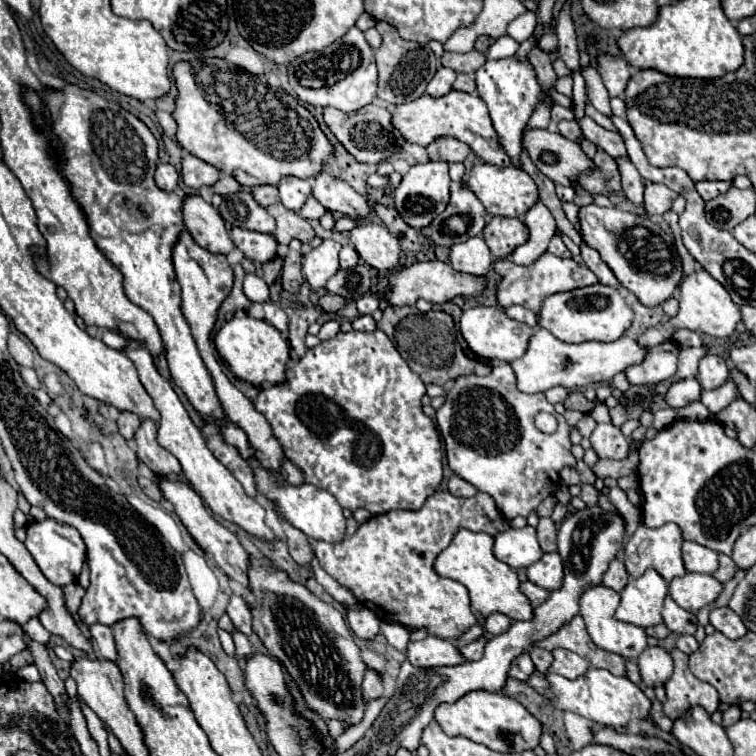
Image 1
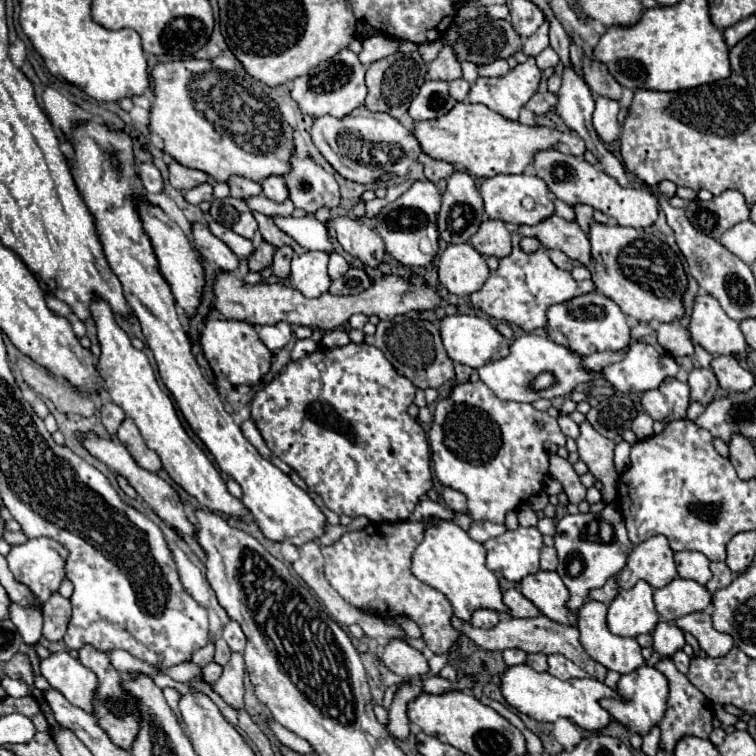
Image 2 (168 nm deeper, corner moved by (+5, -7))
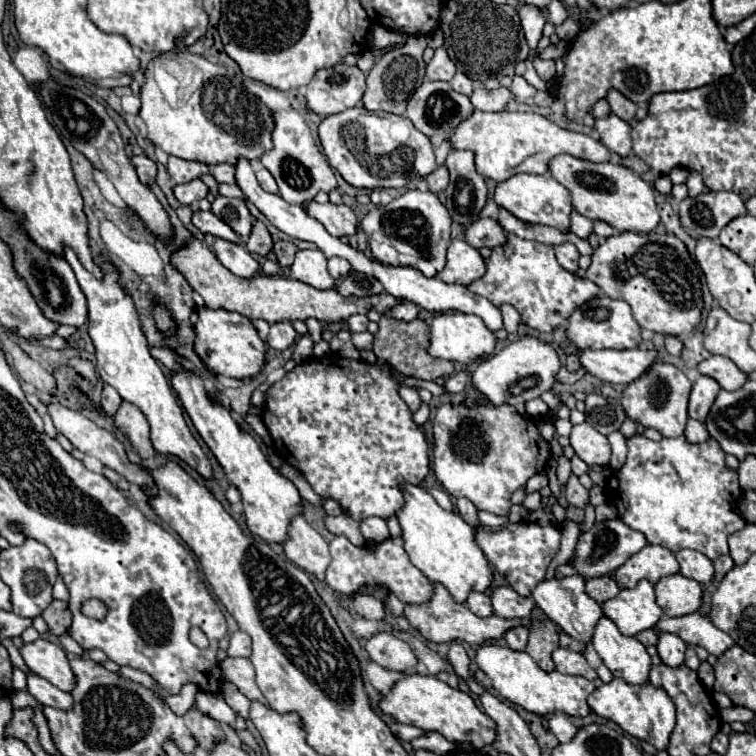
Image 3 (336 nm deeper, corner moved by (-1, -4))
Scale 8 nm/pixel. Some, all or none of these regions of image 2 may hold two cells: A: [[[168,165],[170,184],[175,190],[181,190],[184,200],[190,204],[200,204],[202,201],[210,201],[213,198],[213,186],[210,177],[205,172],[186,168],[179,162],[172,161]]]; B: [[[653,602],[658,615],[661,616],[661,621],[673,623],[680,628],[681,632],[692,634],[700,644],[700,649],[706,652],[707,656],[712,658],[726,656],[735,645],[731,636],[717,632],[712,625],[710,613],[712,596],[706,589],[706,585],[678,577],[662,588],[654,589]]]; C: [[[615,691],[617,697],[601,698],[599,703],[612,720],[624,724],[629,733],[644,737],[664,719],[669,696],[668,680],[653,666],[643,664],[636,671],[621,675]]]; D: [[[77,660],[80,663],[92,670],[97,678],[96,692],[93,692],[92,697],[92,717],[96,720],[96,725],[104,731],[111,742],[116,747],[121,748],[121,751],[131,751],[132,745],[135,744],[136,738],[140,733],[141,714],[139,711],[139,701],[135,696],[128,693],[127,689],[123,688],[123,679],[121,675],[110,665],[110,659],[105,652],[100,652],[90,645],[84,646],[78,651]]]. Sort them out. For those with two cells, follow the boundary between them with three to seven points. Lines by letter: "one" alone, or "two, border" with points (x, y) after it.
A: two, border (209, 182), (199, 183), (182, 191)
B: two, border (709, 610), (687, 613), (677, 617), (673, 622)
C: one
D: one

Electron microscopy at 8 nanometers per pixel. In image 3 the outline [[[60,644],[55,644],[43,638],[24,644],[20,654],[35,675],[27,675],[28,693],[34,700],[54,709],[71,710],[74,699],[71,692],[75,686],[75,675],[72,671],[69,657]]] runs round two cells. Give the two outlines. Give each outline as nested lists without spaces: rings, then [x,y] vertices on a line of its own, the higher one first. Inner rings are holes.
[[[38,638],[24,644],[20,648],[20,654],[36,676],[47,679],[66,693],[71,693],[75,686],[75,675],[64,650],[60,644]]]
[[[27,675],[28,693],[34,697],[34,700],[54,709],[71,710],[74,705],[74,699],[71,693],[66,693],[55,687],[42,677]]]

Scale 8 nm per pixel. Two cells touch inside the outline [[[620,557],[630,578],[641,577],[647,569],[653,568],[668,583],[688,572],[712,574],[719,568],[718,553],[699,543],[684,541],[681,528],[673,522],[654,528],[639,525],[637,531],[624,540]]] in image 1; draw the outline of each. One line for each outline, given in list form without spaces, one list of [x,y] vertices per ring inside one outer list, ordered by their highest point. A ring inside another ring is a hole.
[[[671,522],[654,528],[641,524],[633,535],[624,540],[620,557],[630,578],[641,577],[647,569],[653,568],[669,583],[675,577],[684,577],[685,573],[688,573],[682,559],[683,542],[681,528],[676,523]]]
[[[684,541],[682,559],[687,572],[712,574],[719,568],[718,553],[693,541]]]

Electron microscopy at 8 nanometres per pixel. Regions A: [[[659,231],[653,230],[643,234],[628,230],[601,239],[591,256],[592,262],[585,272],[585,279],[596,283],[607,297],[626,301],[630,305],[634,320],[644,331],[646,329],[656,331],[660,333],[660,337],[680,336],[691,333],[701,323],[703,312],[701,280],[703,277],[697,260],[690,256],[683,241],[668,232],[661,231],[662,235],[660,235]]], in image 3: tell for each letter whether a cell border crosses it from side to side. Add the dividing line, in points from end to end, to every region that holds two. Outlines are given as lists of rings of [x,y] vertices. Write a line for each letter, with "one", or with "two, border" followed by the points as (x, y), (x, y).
A: one

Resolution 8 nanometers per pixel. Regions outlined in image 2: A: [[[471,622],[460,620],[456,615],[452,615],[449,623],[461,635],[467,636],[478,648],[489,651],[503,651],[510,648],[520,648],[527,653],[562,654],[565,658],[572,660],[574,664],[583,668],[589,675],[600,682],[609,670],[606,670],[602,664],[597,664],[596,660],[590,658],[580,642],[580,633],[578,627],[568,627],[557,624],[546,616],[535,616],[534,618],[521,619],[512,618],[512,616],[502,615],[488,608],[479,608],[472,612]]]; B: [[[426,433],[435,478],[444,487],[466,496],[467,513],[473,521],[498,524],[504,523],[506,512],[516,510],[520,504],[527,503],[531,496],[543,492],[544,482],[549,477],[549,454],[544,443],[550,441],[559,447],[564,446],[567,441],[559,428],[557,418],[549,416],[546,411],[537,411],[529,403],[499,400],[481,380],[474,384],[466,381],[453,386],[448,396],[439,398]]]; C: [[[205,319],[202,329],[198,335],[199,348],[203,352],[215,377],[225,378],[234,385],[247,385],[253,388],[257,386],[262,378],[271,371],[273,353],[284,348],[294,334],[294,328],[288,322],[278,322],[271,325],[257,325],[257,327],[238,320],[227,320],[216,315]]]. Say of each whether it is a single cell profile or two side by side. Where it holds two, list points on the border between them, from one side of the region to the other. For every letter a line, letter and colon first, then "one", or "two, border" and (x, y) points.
A: two, border (502, 615), (491, 627), (476, 627), (470, 623)
B: one
C: two, border (256, 327), (259, 339), (273, 352)

